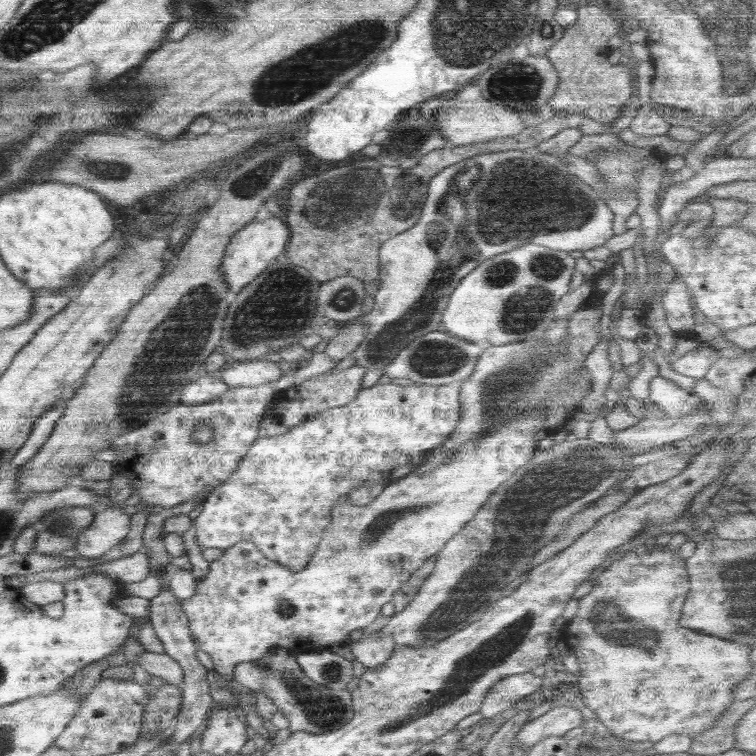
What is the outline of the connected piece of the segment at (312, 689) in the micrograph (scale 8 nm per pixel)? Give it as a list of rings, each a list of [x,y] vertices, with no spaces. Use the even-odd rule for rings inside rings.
[[[272,648],[264,658],[238,663],[233,670],[233,680],[253,692],[263,692],[273,700],[276,708],[288,718],[291,732],[304,730],[322,734],[348,724],[353,717],[351,693],[346,689],[328,689],[310,680],[297,663],[297,655],[290,654],[285,648]],[[257,662],[262,662],[264,669],[259,669]]]

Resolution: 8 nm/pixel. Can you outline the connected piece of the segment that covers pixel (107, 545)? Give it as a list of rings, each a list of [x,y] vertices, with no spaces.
[[[108,508],[95,514],[92,524],[77,539],[75,549],[82,560],[100,560],[121,545],[130,527],[130,515],[120,509]]]

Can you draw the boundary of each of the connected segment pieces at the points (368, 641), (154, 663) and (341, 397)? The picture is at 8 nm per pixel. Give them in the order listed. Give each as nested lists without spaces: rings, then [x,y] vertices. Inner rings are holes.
[[[379,630],[368,634],[355,643],[349,642],[352,656],[362,662],[366,670],[377,669],[382,666],[395,649],[393,636],[379,637]]]
[[[146,651],[138,660],[138,666],[144,668],[158,682],[182,686],[183,668],[179,662],[166,653]]]
[[[353,365],[345,370],[336,371],[332,369],[311,377],[297,387],[276,393],[272,403],[272,408],[275,409],[272,409],[272,414],[270,414],[269,410],[263,413],[263,415],[272,415],[273,418],[277,419],[288,428],[292,428],[319,412],[326,411],[329,408],[346,406],[354,400],[360,390],[362,390],[361,385],[365,372],[366,368],[363,366]]]

